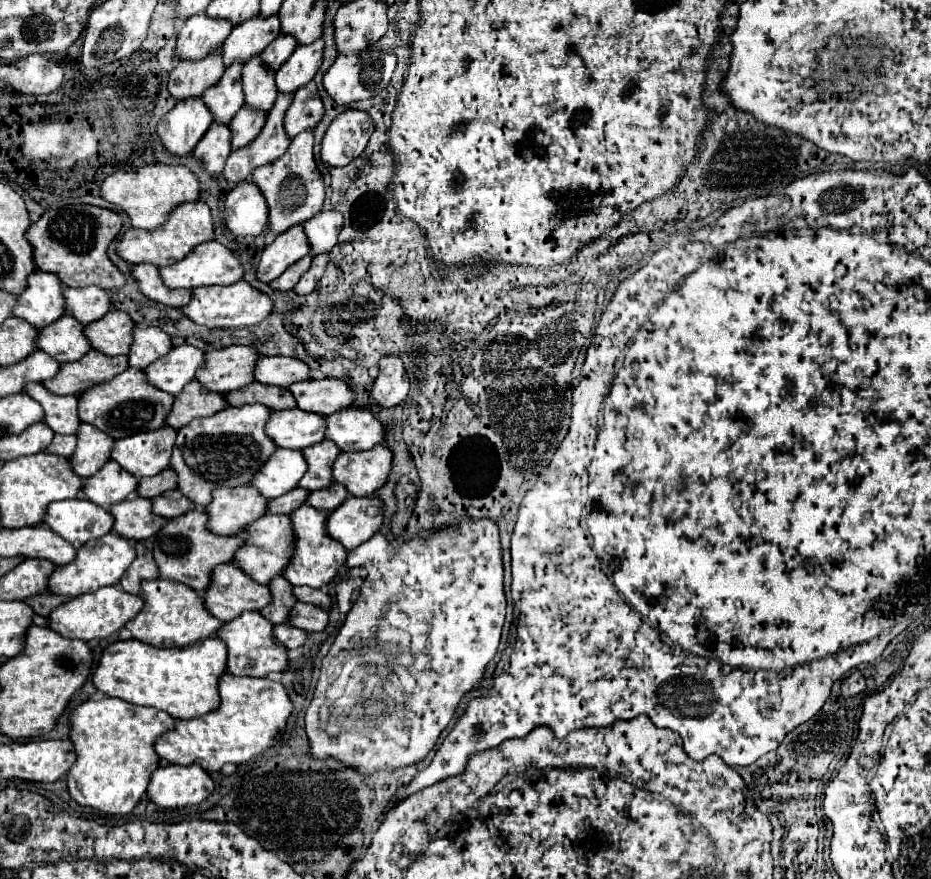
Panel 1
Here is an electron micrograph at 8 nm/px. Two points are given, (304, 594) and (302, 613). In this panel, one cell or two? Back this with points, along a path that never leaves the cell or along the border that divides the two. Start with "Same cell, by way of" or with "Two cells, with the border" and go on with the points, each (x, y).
Two cells, with the border (298, 601), (302, 603), (319, 606), (319, 608), (322, 608), (324, 611), (327, 611), (329, 613)

